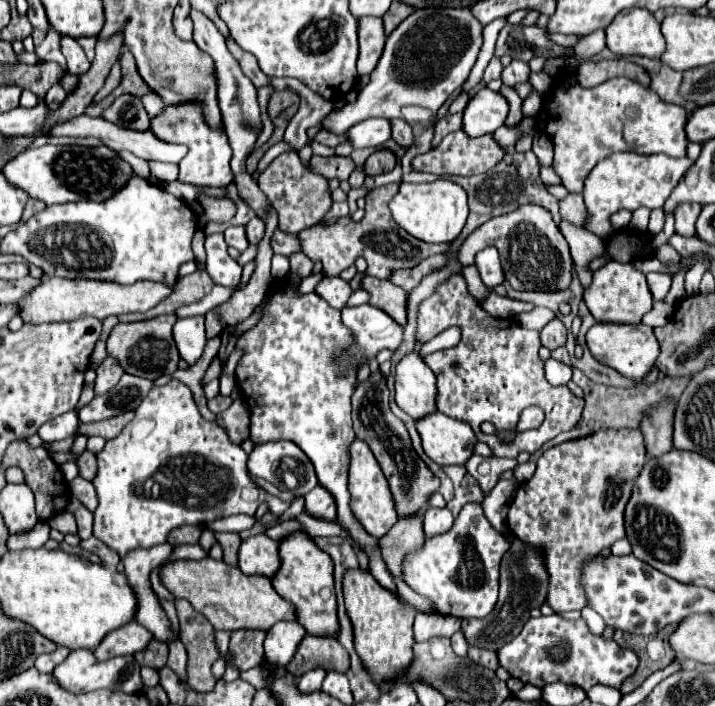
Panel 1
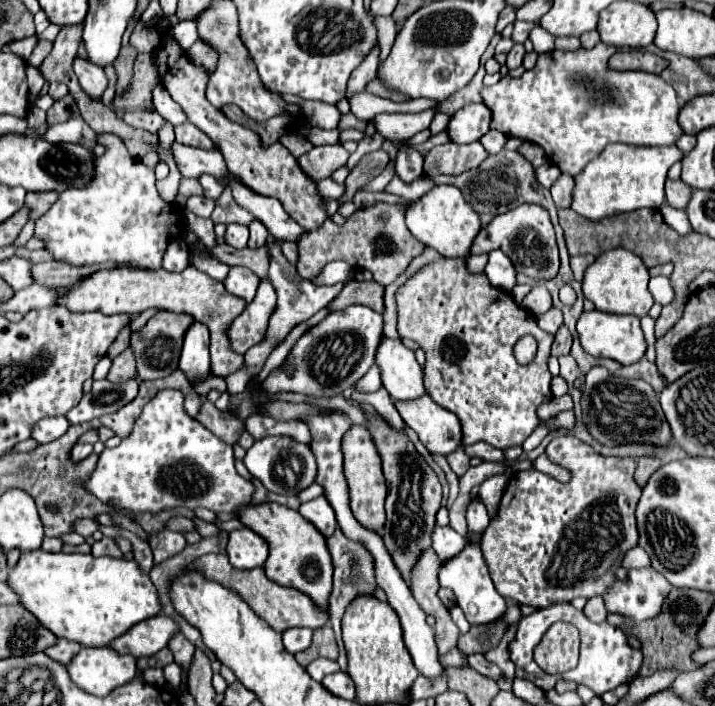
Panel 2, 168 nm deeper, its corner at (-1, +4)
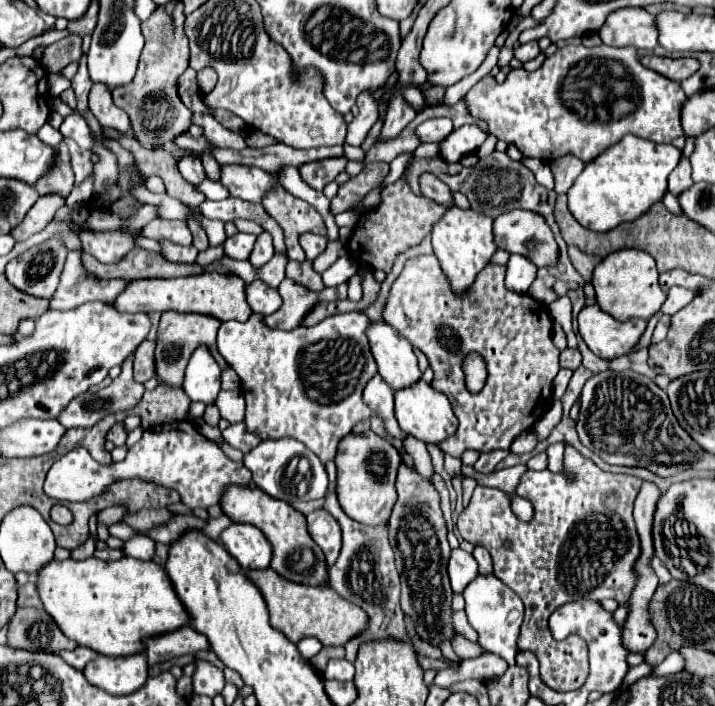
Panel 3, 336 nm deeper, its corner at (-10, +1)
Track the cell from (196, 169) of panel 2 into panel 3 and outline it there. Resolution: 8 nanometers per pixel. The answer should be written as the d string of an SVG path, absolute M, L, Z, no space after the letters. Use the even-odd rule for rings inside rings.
M225 163L219 165L219 171L221 171L219 181L229 189L229 195L239 197L243 201L261 203L263 193L273 187L273 175L259 167Z

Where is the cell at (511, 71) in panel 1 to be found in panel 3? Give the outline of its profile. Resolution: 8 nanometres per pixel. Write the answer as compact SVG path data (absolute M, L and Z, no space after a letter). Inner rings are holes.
M529 41L529 43L525 43L525 45L521 45L521 47L515 49L515 59L519 59L521 63L525 63L525 61L535 59L539 53L541 53L541 51L539 51L537 41Z

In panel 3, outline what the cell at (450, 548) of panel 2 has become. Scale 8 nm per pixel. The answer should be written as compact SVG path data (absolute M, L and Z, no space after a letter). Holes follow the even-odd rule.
M461 547L459 549L453 549L451 551L451 557L449 557L447 571L449 571L449 579L451 579L453 591L459 591L461 593L463 587L467 587L467 583L477 575L475 557L471 553L463 551Z

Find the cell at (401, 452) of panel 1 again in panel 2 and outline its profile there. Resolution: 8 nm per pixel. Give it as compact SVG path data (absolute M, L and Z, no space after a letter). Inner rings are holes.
M380 416L368 418L368 430L372 432L374 444L382 456L384 476L388 484L386 498L386 524L382 530L382 540L386 550L390 552L396 568L402 572L402 578L412 588L412 570L418 558L432 548L432 530L434 518L440 510L442 486L434 474L434 470L424 462L424 458L416 452L414 444L406 434L392 430Z

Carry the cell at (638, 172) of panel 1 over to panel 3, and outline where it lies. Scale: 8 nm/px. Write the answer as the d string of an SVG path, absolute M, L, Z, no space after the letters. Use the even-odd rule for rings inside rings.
M625 135L621 143L615 143L595 161L585 165L583 173L567 193L569 211L583 227L599 233L609 231L619 223L639 219L663 199L667 191L667 177L679 161L681 151L673 145L655 145L653 141Z

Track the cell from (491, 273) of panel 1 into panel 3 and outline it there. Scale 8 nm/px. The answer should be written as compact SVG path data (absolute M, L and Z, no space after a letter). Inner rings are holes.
M511 255L507 263L507 275L505 275L505 287L515 293L527 293L531 283L535 281L537 267L529 263L529 259L523 259L523 255Z

